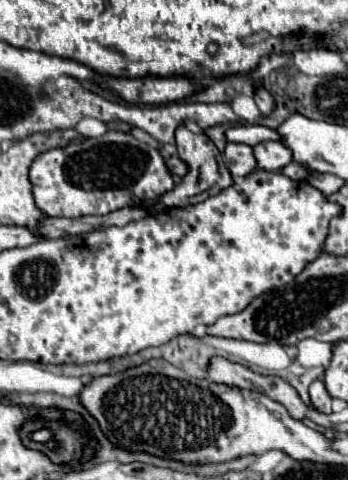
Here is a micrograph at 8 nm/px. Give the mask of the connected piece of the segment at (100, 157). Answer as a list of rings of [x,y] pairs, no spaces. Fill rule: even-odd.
[[[107,131],[103,137],[97,139],[85,139],[79,143],[69,143],[63,149],[45,151],[35,159],[29,175],[31,175],[37,207],[45,211],[49,217],[107,215],[127,205],[143,205],[143,201],[153,201],[161,193],[173,189],[171,173],[167,171],[159,151],[143,141],[137,141],[131,133],[123,133],[123,131]]]

